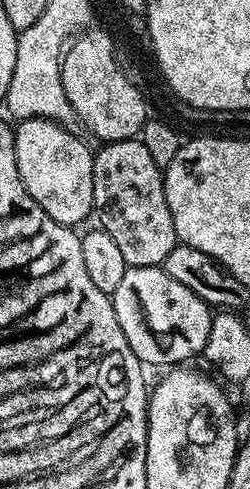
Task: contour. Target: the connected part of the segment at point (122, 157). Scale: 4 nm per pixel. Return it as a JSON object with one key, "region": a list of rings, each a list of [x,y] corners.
{"region":[[[141,139],[112,140],[94,152],[94,212],[97,223],[116,241],[129,267],[162,266],[179,243],[166,201],[163,169],[152,162],[152,154]]]}

